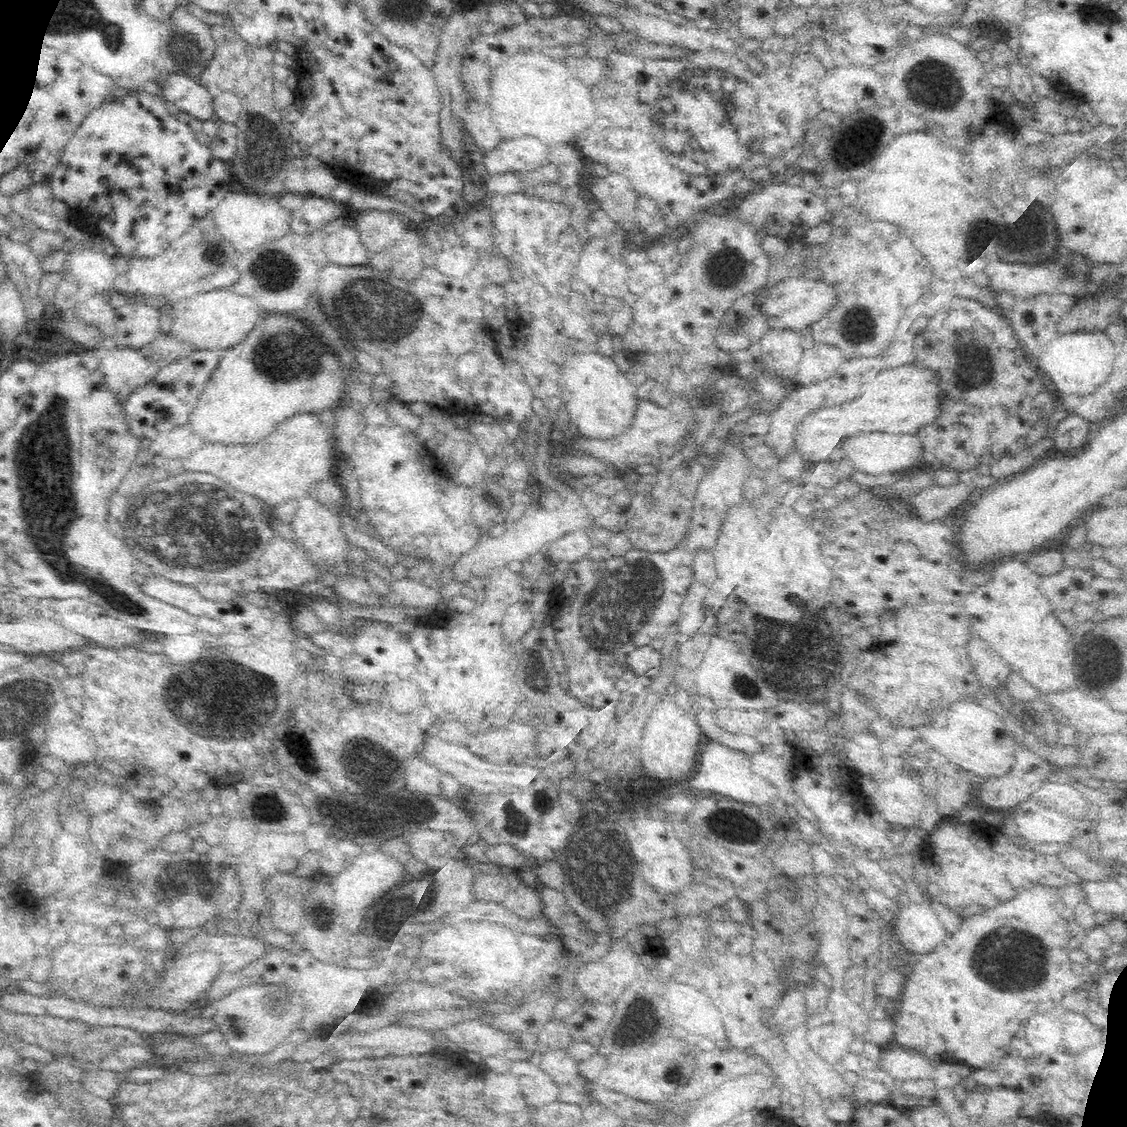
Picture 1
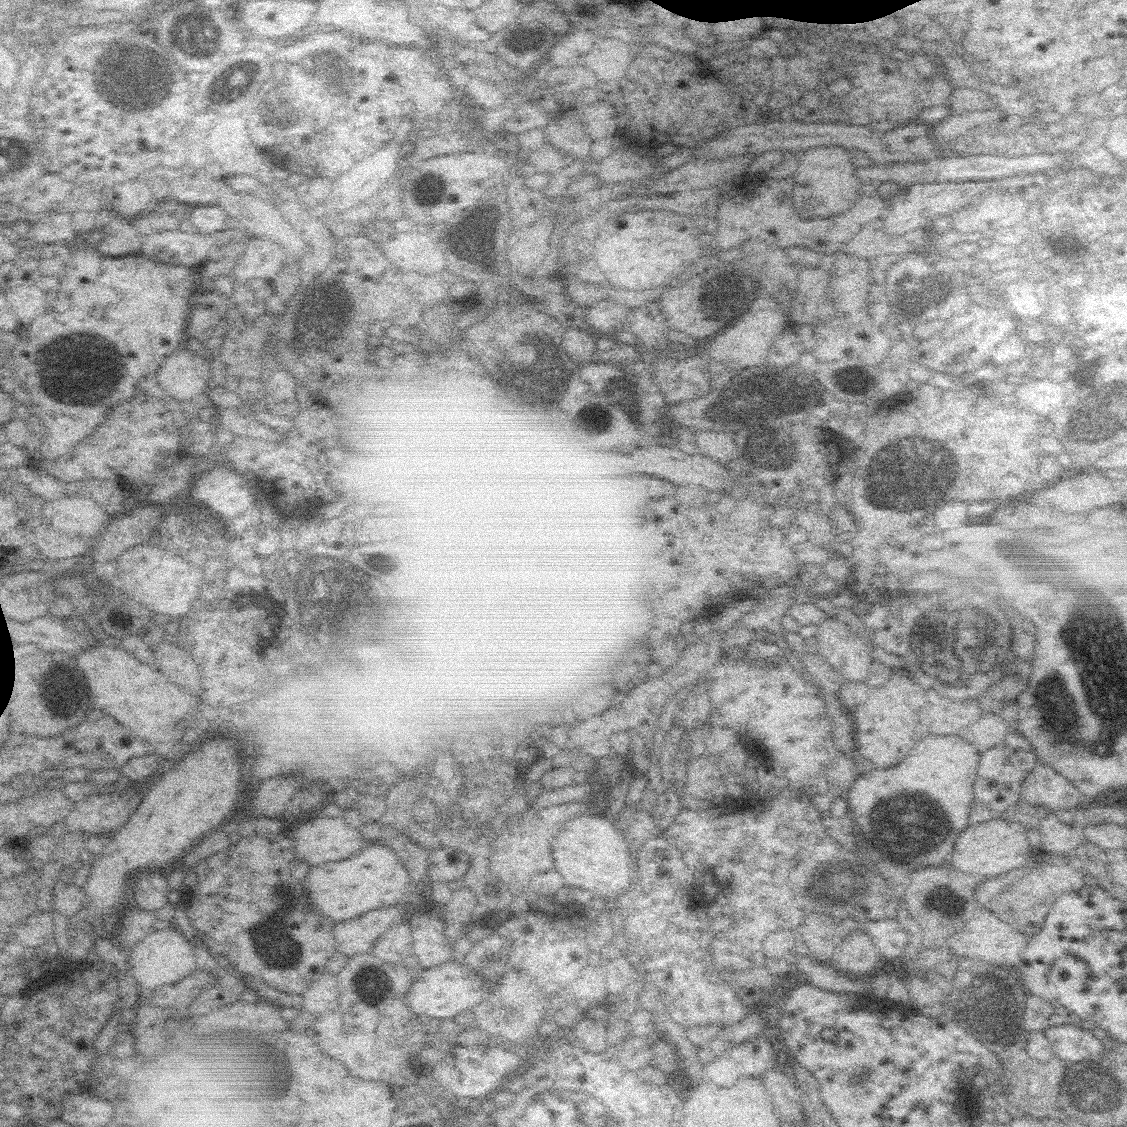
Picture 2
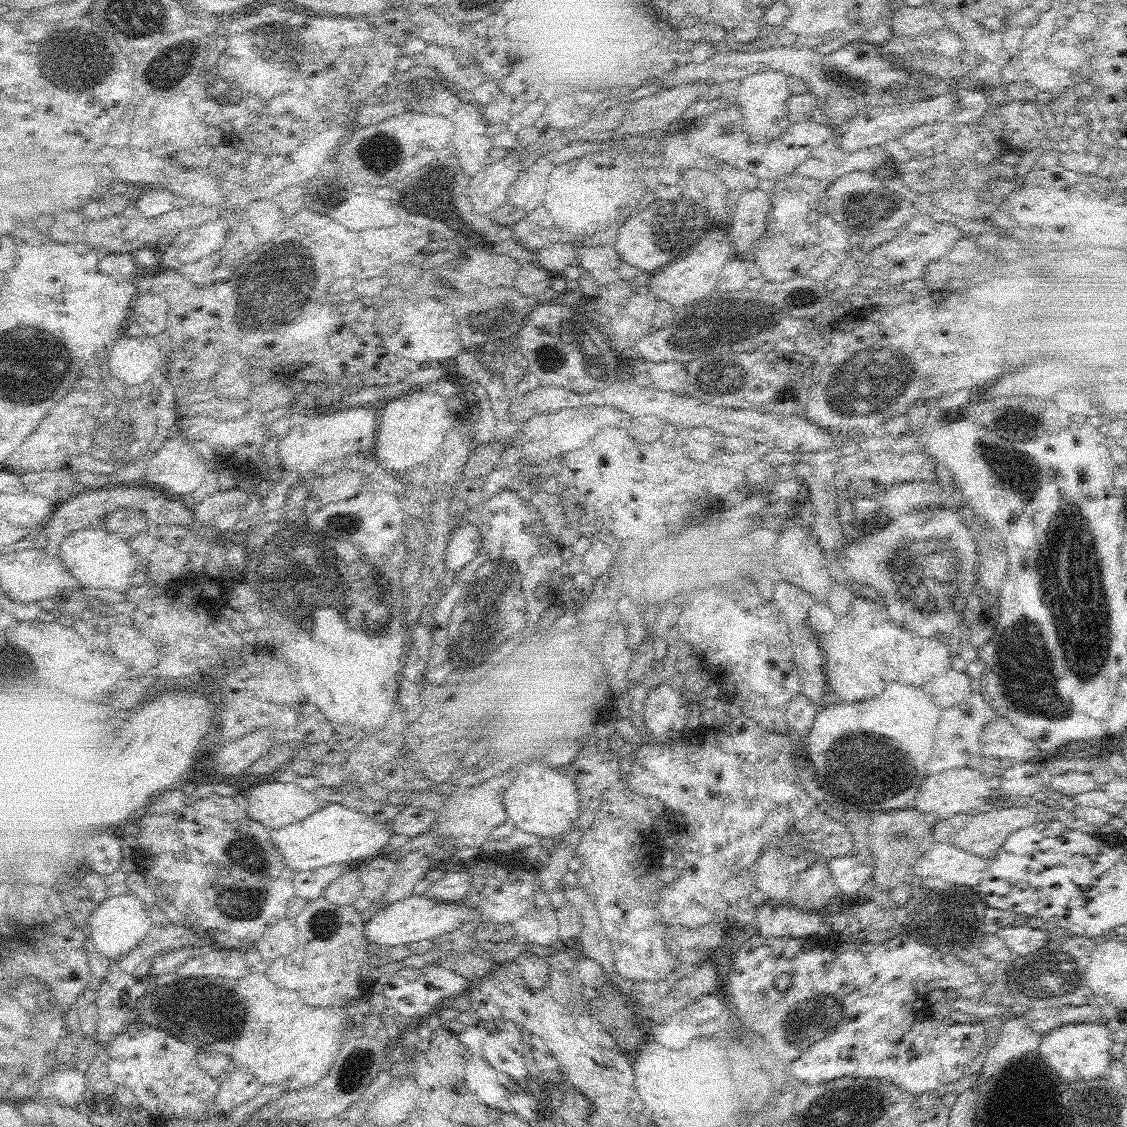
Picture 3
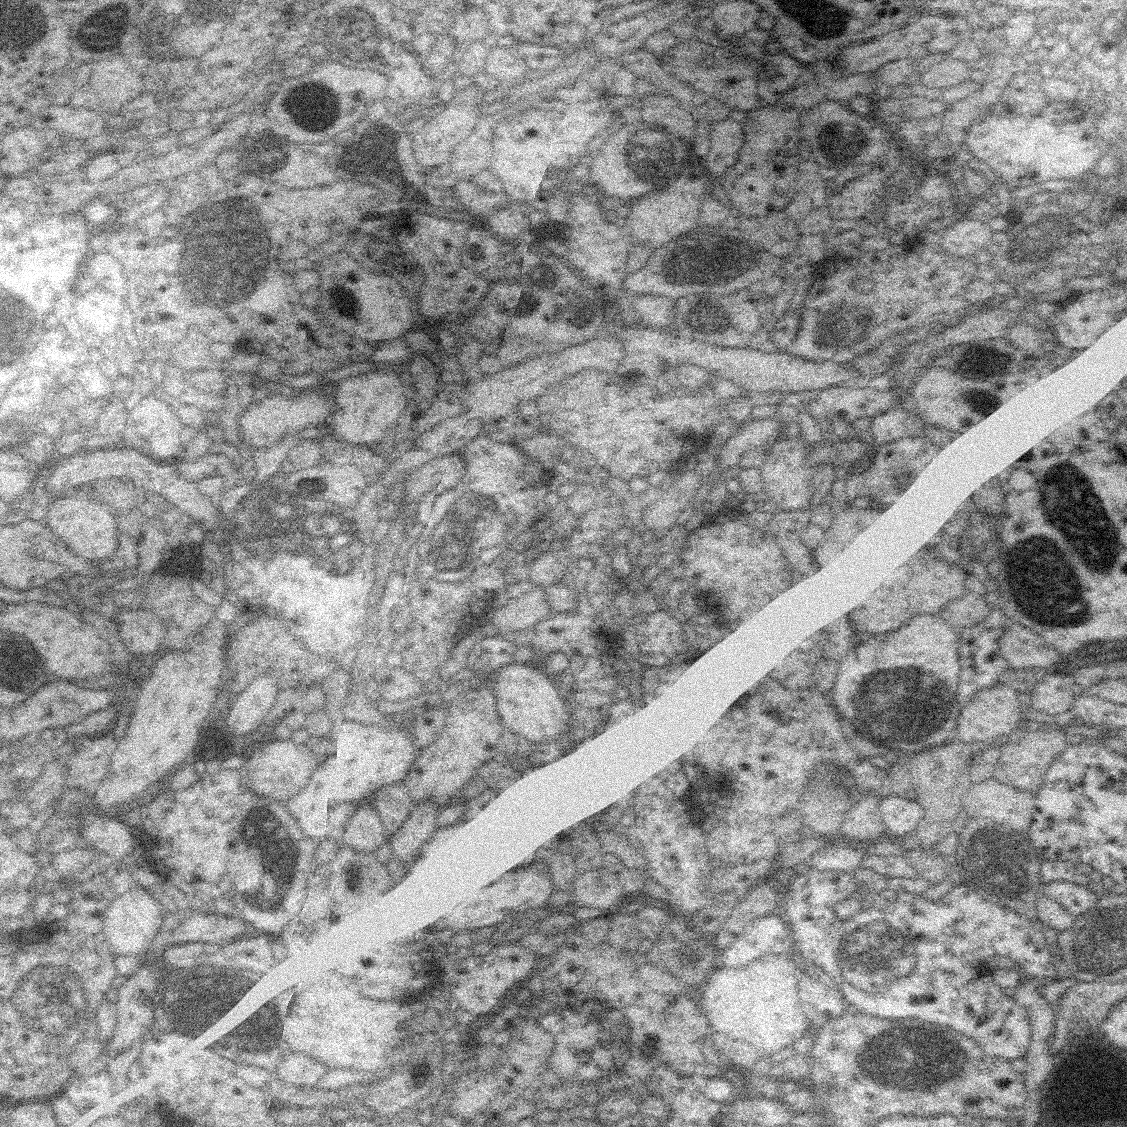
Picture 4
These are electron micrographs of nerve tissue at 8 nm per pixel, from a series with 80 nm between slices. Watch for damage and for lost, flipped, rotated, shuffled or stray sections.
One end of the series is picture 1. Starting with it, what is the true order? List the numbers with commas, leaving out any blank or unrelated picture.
1, 2, 3, 4

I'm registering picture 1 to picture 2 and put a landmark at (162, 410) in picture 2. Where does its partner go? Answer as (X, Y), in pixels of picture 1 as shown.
(944, 903)

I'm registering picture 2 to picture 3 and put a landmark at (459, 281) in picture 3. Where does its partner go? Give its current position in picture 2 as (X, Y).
(499, 340)

